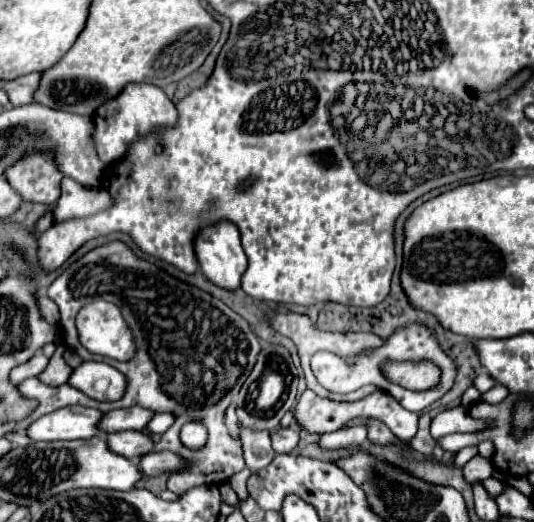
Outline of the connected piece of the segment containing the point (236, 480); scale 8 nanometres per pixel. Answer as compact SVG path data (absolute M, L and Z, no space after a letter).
M243 469L241 473L233 475L233 479L229 479L229 481L227 481L227 483L233 487L233 491L239 495L239 501L245 501L245 499L247 499L247 489L245 489L245 483L247 483L249 475L251 475L251 471L249 471L249 469Z

